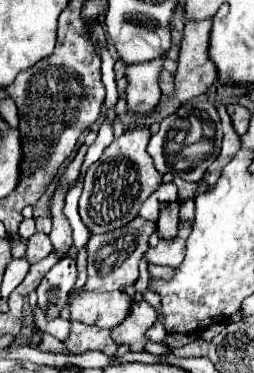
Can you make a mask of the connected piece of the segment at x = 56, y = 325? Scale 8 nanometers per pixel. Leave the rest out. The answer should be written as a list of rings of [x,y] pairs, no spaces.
[[[35,310],[37,312],[37,328],[55,336],[57,340],[65,342],[69,338],[69,328],[71,328],[71,322],[69,320],[63,320],[63,318],[57,318],[57,320],[49,320],[45,322],[45,316],[41,314],[41,310]]]

